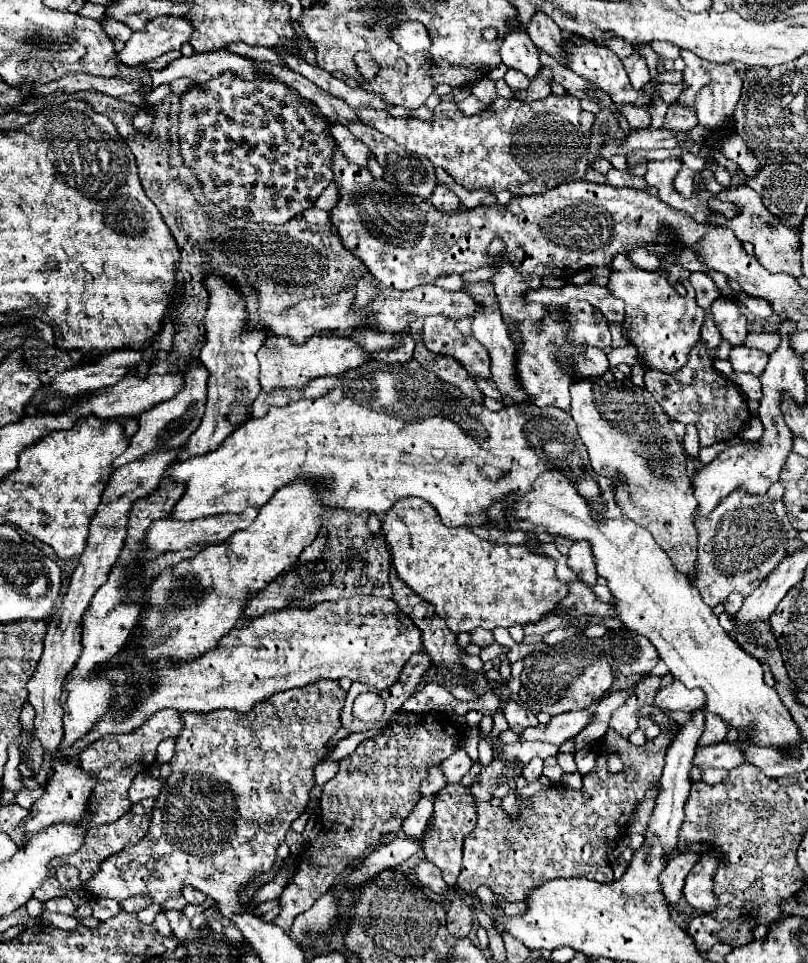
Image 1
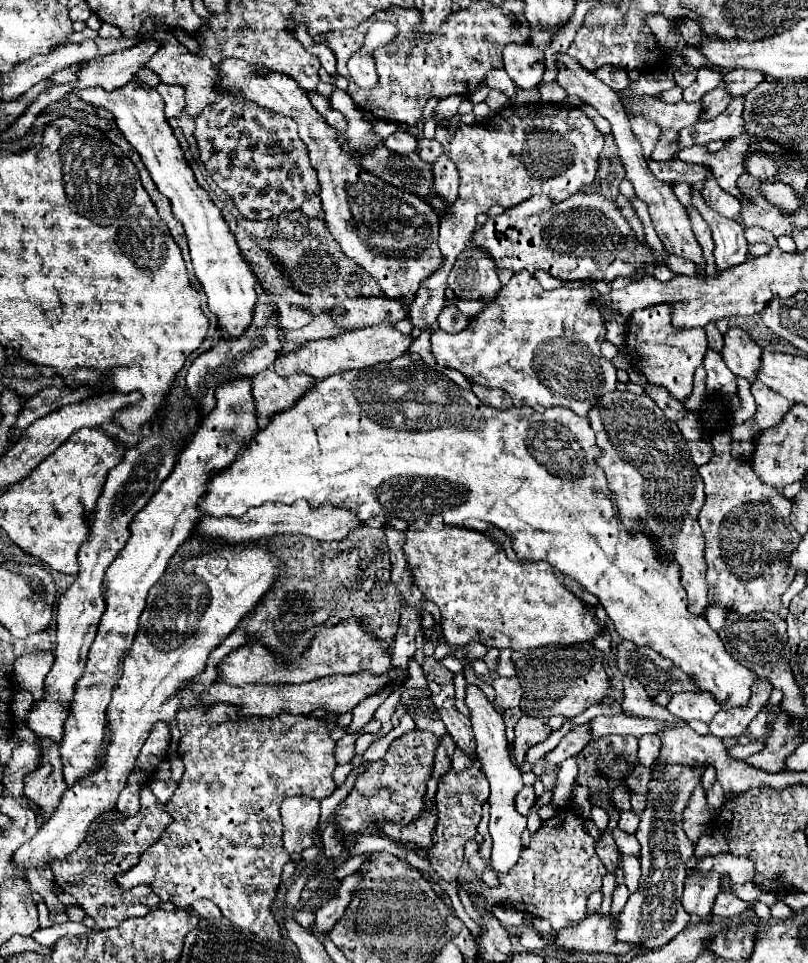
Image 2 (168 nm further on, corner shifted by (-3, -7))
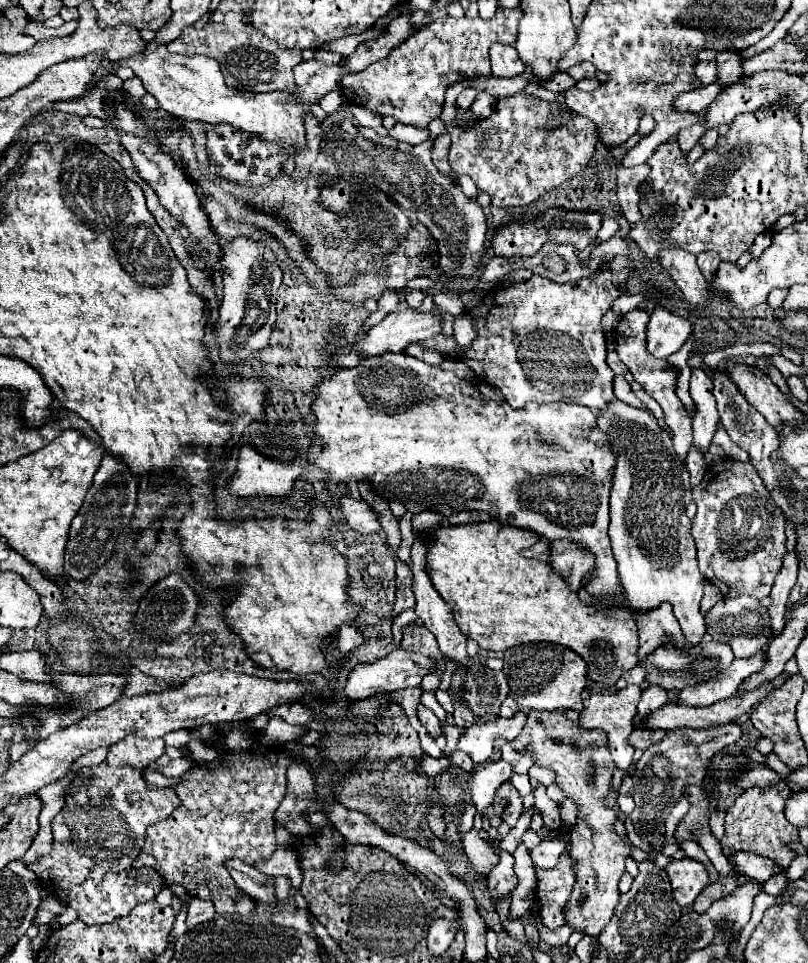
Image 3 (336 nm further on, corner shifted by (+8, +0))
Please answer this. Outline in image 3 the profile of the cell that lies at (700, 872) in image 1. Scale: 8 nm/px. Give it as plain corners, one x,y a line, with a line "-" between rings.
692,858
672,860
666,866
666,874
670,878
672,896
682,908
690,908
690,904
694,904
698,894
710,884
704,864

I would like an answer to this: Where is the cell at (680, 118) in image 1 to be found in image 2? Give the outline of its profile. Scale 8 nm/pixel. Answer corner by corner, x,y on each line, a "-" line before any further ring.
719,85
717,89
709,91
703,99
701,99
701,117
699,121
709,121
709,119
715,119
717,115
721,115
721,111
729,105
731,97
727,95
727,91
723,91
723,85

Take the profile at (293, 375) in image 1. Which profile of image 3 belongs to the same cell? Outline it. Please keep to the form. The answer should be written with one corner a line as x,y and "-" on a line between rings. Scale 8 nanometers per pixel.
398,308
390,312
378,326
354,344
362,356
380,356
386,352
402,352
412,342
424,342
442,332
442,316
436,312
422,312
412,308

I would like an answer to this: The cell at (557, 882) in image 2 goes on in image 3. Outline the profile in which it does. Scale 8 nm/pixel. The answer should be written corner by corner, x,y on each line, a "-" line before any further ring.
562,854
554,870
536,868
536,876
536,898
540,898
542,904
540,914
544,918
544,924
556,930
564,924
562,906
568,902
568,892
572,892
572,860
568,860
568,856

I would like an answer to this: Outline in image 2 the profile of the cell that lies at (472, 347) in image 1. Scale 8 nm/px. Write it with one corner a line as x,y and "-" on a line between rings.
523,270
514,274
509,283
505,285
505,291
503,291
503,293
505,293
505,297
497,297
493,303
485,306
479,315
472,318
471,321
469,320
468,326
463,329
463,331
459,331
459,333
437,331
437,333
431,335
431,353
433,353
433,357
437,359
437,363
441,363
441,365
445,365
445,367
459,369
459,371
461,371
471,383
475,383
475,385
483,385
483,387
487,387
487,389
501,389
501,391
509,393
509,395
513,397
515,407
527,405
527,407
531,407
531,409
543,413
543,411
547,411
547,409
551,409
551,407
555,407
555,405
561,405
561,407
567,407
567,409
571,409
573,413
577,413
577,415
581,415
581,417
587,417
587,411
597,403
597,399
601,399
605,393
615,391
615,383
617,383
613,363
611,363
609,359
603,359
603,357
601,357
601,351
599,351
599,347
601,347
601,343
603,343
603,339
605,339
605,327
603,327
605,319
603,319
603,315
601,315
597,309
591,309
591,307
587,305
587,303
591,301
591,289
589,289
589,287
569,289
569,287
562,286
551,291
546,291
541,289
541,285
539,285
533,275

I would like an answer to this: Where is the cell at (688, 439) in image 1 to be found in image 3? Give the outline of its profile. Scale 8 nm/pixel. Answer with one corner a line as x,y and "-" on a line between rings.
738,460
710,464
702,482
694,488
694,502
698,504
698,512
692,520
692,536
698,548
702,576
714,584
724,598
736,598
740,594
748,594
758,600
766,598
772,590
776,572
780,572
780,560
786,552
786,522
782,512
772,504
756,468
750,462
744,464

